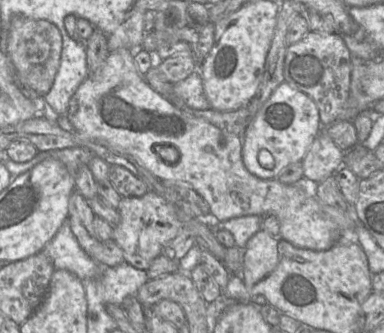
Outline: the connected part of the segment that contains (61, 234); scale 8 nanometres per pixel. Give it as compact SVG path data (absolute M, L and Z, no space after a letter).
M68 220L40 253L50 258L55 270L67 270L83 282L98 278L102 274L103 266L81 248Z

